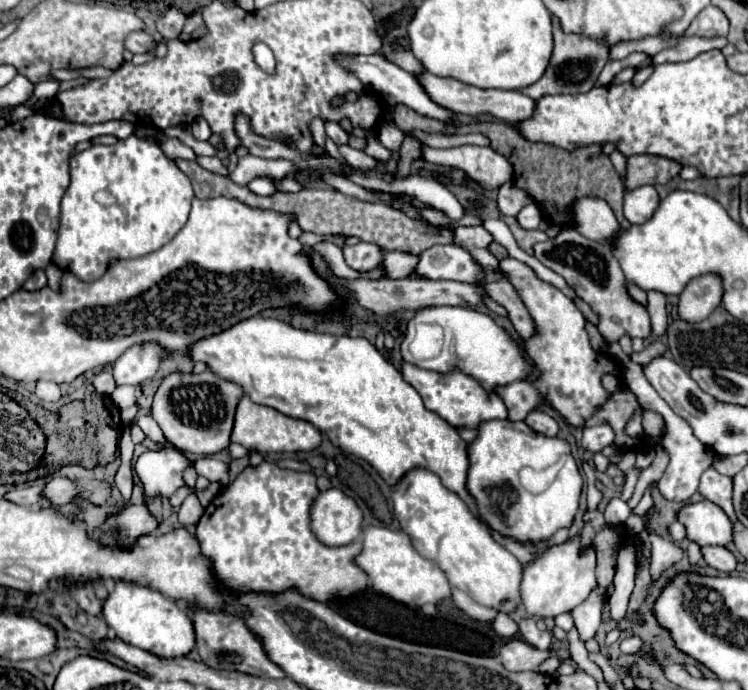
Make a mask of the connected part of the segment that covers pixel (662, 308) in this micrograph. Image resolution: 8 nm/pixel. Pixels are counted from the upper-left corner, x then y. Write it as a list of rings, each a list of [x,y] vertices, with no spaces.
[[[646,291],[648,295],[648,315],[650,315],[650,321],[652,321],[652,331],[654,335],[662,335],[666,331],[666,297],[658,291]]]

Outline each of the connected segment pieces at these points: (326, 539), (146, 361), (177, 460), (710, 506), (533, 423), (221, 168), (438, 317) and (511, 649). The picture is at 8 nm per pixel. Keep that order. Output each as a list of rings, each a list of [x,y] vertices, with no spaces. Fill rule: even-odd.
[[[340,489],[320,491],[312,505],[312,531],[326,545],[346,545],[360,537],[362,509]]]
[[[144,343],[130,347],[114,363],[116,385],[140,385],[146,379],[152,379],[160,365],[160,349],[156,345]]]
[[[164,445],[154,451],[142,453],[134,463],[134,473],[142,481],[142,493],[146,499],[170,499],[180,487],[184,487],[184,471],[194,465],[184,451],[172,445]]]
[[[712,501],[690,503],[680,509],[678,521],[686,525],[688,539],[698,545],[728,545],[732,543],[732,521]]]
[[[532,411],[528,417],[526,417],[526,423],[528,427],[532,427],[536,433],[542,433],[546,437],[556,437],[558,435],[558,423],[546,415],[544,411]]]
[[[198,155],[198,157],[196,157],[196,161],[198,161],[204,169],[208,169],[208,171],[212,171],[212,173],[228,175],[226,165],[224,165],[224,163],[222,163],[222,159],[218,159],[218,157],[202,157],[202,155]]]
[[[428,307],[428,309],[418,311],[416,317],[408,321],[408,333],[404,335],[400,351],[402,351],[404,361],[408,361],[420,369],[446,373],[456,367],[456,369],[464,371],[466,375],[474,377],[476,381],[480,381],[488,391],[494,391],[494,387],[508,385],[516,379],[526,379],[526,375],[530,373],[530,365],[524,361],[518,343],[512,341],[510,335],[500,325],[496,325],[488,315],[472,311],[472,309],[464,309],[464,307]],[[418,323],[442,325],[442,329],[444,329],[442,353],[438,353],[432,359],[416,359],[416,357],[412,357],[412,353],[408,349],[408,345],[412,343],[412,339],[416,335]]]
[[[512,639],[500,649],[500,661],[508,671],[536,671],[538,665],[550,655],[570,657],[568,651],[558,651],[558,653],[540,651],[522,639]]]

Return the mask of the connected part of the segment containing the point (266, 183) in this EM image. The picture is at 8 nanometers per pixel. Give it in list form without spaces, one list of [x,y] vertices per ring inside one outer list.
[[[270,177],[256,178],[250,181],[250,183],[248,183],[248,189],[260,196],[268,196],[276,193],[274,183],[272,183]]]

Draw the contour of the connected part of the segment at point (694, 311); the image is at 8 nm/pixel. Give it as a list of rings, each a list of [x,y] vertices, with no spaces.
[[[716,275],[694,277],[686,289],[680,293],[678,315],[696,323],[696,319],[706,319],[722,301],[722,283]]]

